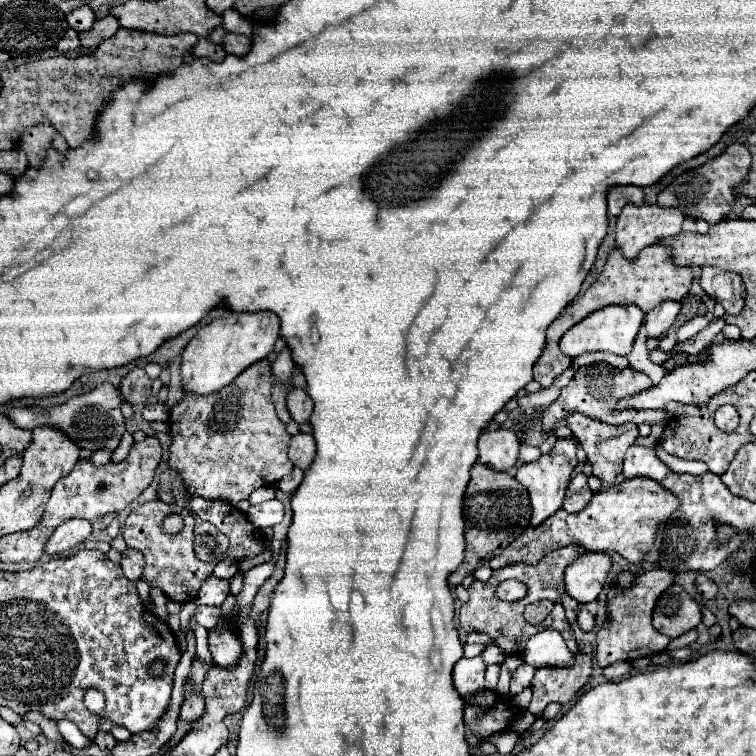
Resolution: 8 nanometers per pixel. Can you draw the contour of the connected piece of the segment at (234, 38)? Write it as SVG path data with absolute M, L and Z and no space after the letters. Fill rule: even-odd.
M227 32L225 38L223 38L225 52L227 54L235 54L235 56L243 56L249 50L249 44L251 44L251 40L247 36L233 34L233 32Z

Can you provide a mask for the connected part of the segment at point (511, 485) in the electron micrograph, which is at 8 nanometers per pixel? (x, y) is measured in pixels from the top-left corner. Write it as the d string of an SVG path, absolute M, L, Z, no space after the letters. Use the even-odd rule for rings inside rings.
M475 464L471 470L471 482L465 492L465 524L467 532L467 550L463 564L449 576L451 586L459 586L465 576L473 574L475 568L489 562L493 556L499 556L527 526L531 520L531 504L527 490L507 472L493 472L485 464ZM503 540L503 544L501 544Z

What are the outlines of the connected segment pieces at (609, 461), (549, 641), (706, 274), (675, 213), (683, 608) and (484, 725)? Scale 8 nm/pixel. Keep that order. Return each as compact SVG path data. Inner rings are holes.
M569 414L567 418L567 426L569 430L581 440L583 444L583 450L587 454L587 460L591 462L593 466L593 476L597 476L599 480L603 482L613 482L617 474L621 474L621 468L623 468L623 456L627 452L627 448L637 440L639 432L637 432L637 424L619 424L619 426L613 426L613 424L603 424L603 422L597 422L597 420L591 420L589 416L585 414Z
M543 630L527 640L523 658L531 666L545 666L545 664L555 664L555 666L567 666L575 658L571 652L565 650L565 640L557 630Z
M703 268L701 288L705 294L719 302L727 314L739 314L745 304L745 286L739 274L719 268Z
M627 204L617 216L617 248L627 260L635 260L645 246L681 232L685 216L677 208Z
M669 586L657 600L653 612L653 626L667 638L679 638L701 622L703 614L699 604L679 586Z
M481 690L465 696L465 724L473 736L489 738L511 730L519 708L511 696L501 696L497 690Z

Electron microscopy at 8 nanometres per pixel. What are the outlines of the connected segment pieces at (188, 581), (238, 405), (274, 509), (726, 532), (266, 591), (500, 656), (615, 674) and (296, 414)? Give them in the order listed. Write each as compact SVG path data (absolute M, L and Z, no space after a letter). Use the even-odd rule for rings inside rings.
M153 500L147 504L137 506L125 520L123 538L129 548L135 548L145 558L145 570L143 580L149 586L157 586L163 590L163 594L173 602L191 602L195 600L201 584L213 574L213 568L217 562L201 562L193 554L193 514L187 508L165 504L161 500ZM169 514L183 516L183 528L177 534L163 532L163 520Z
M261 360L241 372L241 376L237 376L237 380L229 388L223 388L223 392L215 392L209 396L185 394L183 400L171 410L169 468L179 472L189 494L207 500L225 500L229 504L237 504L239 500L247 500L253 490L261 486L273 486L291 472L293 464L287 458L289 434L285 430L285 424L277 418L271 402L271 388L275 382L277 378L271 372L271 364L267 360Z
M275 498L257 506L251 506L247 512L247 518L257 526L257 528L271 528L283 520L283 504Z
M717 520L715 524L717 524L717 538L715 538L715 540L717 540L717 544L723 544L723 546L725 546L725 544L733 538L735 530L729 528L729 524L725 524L725 522L721 524L721 520Z
M281 558L277 560L277 568L273 570L273 574L271 574L271 578L263 584L263 588L257 592L257 596L255 596L255 604L253 604L253 608L251 608L251 616L253 616L253 620L259 624L259 616L263 614L263 612L267 612L267 608L269 608L269 600L271 600L271 592L273 592L273 588L275 588L275 584L281 580L281 576L283 576L283 564L281 564Z
M489 644L489 646L485 648L485 652L481 654L481 658L483 658L487 664L501 664L501 662L505 660L505 654L499 650L499 646Z
M615 662L615 664L611 664L611 666L607 666L603 670L603 676L607 680L619 680L619 678L625 678L629 672L631 672L631 664L629 662Z
M293 388L287 396L287 410L291 414L291 418L297 422L297 424L305 424L309 422L311 418L311 412L313 412L313 400L307 396L305 390L301 388Z

